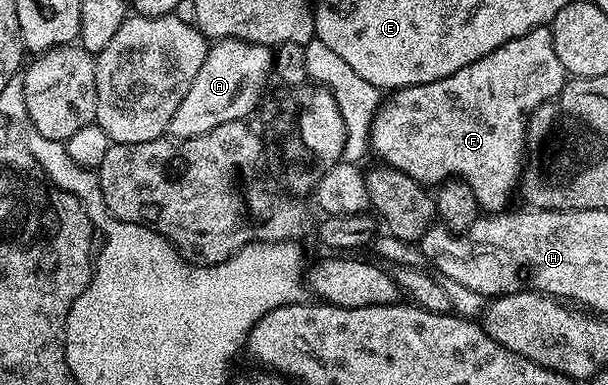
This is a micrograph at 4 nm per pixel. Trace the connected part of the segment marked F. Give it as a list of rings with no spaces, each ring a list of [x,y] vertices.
[[[550,26],[538,27],[521,37],[517,37],[513,41],[509,41],[505,45],[501,45],[497,49],[493,49],[493,53],[481,57],[481,61],[473,61],[473,65],[465,65],[465,69],[457,69],[457,73],[453,73],[441,81],[422,83],[416,87],[403,87],[399,91],[390,92],[380,102],[379,112],[373,117],[371,141],[369,144],[370,154],[372,156],[375,154],[377,157],[375,159],[380,164],[387,164],[393,169],[400,170],[401,173],[408,174],[409,177],[424,185],[430,185],[430,183],[442,185],[452,177],[462,179],[469,185],[469,189],[473,189],[479,206],[484,212],[502,212],[508,206],[506,203],[510,201],[511,194],[515,191],[515,186],[518,183],[520,186],[521,183],[521,176],[525,166],[525,144],[527,142],[527,120],[529,113],[538,109],[542,103],[554,99],[568,78],[567,70],[564,69],[561,65],[561,60],[557,57],[557,49],[553,49],[553,37],[551,36]]]

